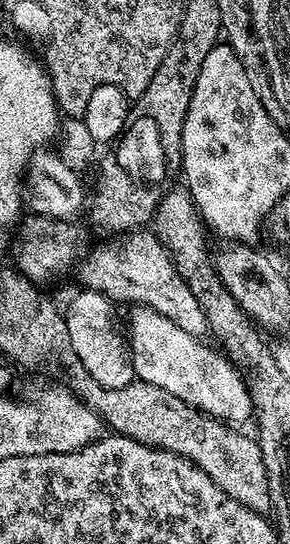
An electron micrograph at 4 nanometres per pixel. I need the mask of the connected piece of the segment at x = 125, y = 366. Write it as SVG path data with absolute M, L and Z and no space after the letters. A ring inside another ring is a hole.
M80 290L65 311L68 339L73 353L87 369L88 374L100 386L119 390L135 379L124 334L119 333L115 325L114 306L108 297L97 290ZM113 308L113 309L112 309Z

